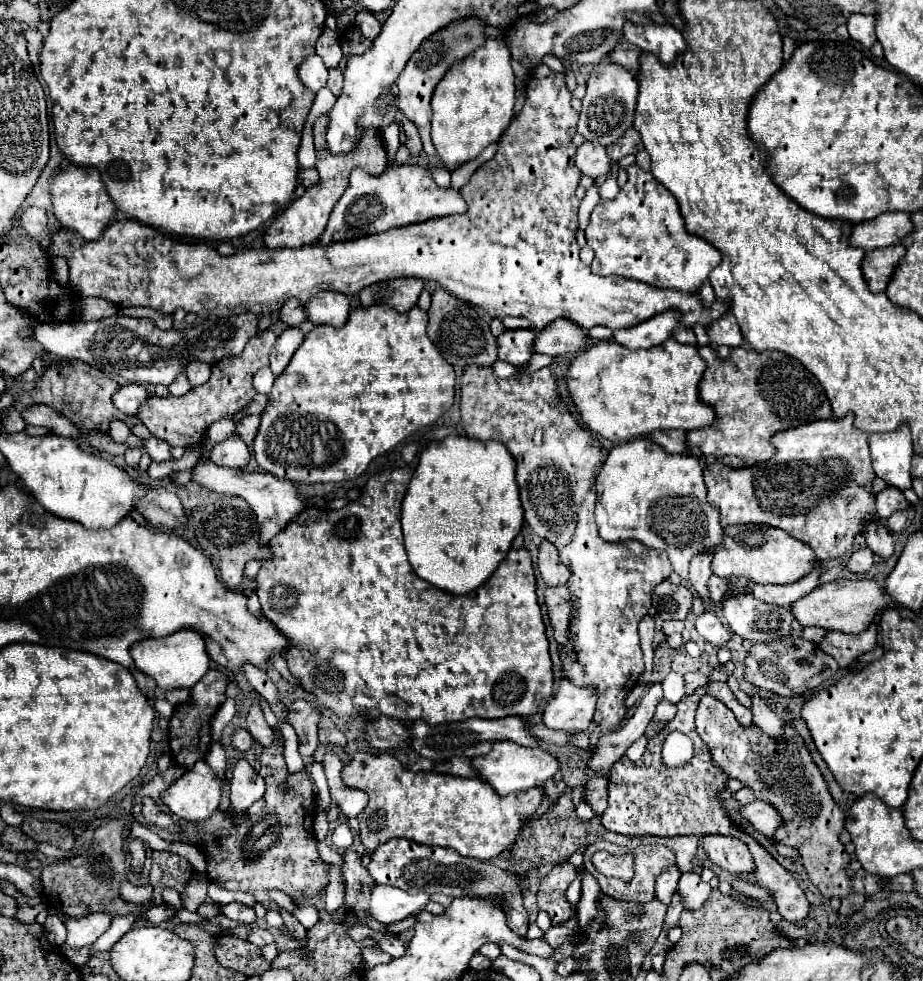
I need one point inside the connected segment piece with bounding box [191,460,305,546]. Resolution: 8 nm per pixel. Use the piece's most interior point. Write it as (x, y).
(276, 502)

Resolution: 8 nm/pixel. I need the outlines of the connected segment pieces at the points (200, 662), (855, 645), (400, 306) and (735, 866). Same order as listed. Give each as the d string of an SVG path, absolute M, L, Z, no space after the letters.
M179 630L177 634L163 636L163 638L145 638L135 642L131 648L131 658L139 672L147 674L155 680L155 684L167 692L175 688L191 688L195 686L203 674L209 670L209 656L205 652L205 642L195 630Z
M871 624L861 634L841 634L841 632L829 632L819 642L819 648L833 656L841 668L847 668L851 662L855 662L861 654L871 652L877 646L877 628Z
M397 278L367 286L365 290L359 292L359 300L363 306L389 304L397 312L407 312L417 304L421 292L423 292L421 278Z
M707 836L705 854L715 866L733 874L747 874L755 870L755 862L747 844L733 836Z

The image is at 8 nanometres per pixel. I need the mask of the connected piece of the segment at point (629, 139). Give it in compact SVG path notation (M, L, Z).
M629 128L613 146L607 146L607 152L609 152L611 160L619 160L625 154L637 154L641 150L643 150L643 142L641 142L635 128Z

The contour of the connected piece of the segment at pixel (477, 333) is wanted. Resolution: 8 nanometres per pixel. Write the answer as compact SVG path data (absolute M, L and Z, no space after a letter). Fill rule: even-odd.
M437 290L431 300L429 308L429 326L427 334L431 342L437 346L439 354L451 364L467 368L471 364L475 366L491 366L497 360L497 344L495 336L489 330L491 318L485 312L477 312L475 306L463 304L459 298L445 290Z

